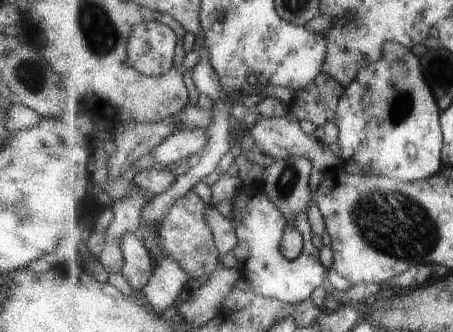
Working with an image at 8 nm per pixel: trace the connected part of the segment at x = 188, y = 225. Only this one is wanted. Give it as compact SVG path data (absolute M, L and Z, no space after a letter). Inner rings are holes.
M190 191L183 196L169 210L169 214L157 229L159 242L163 255L168 255L178 261L194 278L211 275L220 265L221 252L217 247L214 233L207 223L207 208L209 205L204 202L195 191Z

